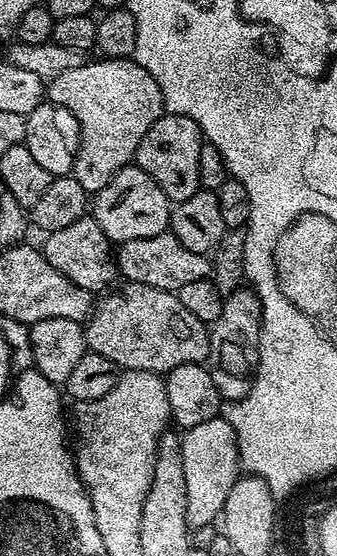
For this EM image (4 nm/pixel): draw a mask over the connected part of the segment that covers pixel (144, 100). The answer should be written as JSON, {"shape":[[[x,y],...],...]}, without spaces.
{"shape":[[[108,57],[106,59],[89,59],[81,67],[64,71],[56,78],[48,80],[45,85],[45,97],[50,104],[65,107],[65,111],[73,111],[73,119],[79,124],[79,150],[75,156],[75,168],[73,175],[81,187],[85,187],[88,195],[94,195],[117,175],[126,165],[135,160],[135,152],[145,139],[145,131],[157,123],[157,119],[163,116],[163,96],[161,87],[157,87],[157,79],[145,71],[134,59],[126,57]]]}

